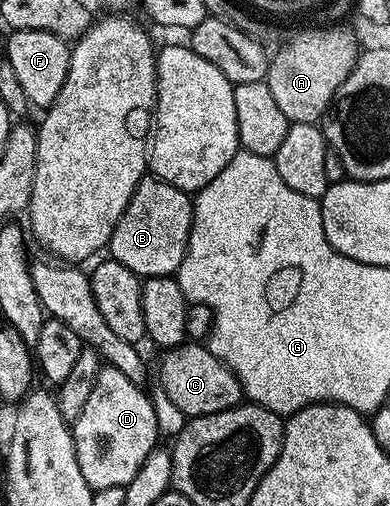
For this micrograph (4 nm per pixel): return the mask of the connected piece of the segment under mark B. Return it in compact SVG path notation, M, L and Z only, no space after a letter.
M141 180L108 239L107 251L111 259L122 262L122 266L141 278L172 276L179 272L188 249L193 203L189 193L170 186L164 180Z

